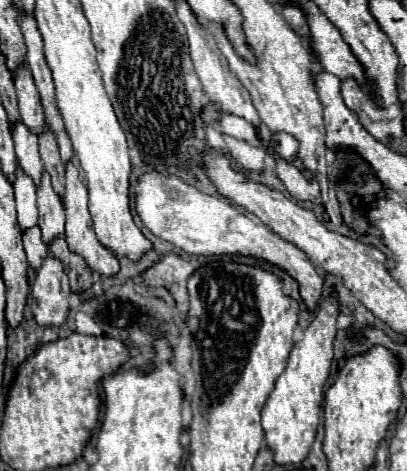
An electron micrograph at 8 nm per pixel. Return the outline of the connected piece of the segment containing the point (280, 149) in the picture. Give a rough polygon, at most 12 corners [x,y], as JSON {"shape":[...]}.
{"shape":[[291,134],[269,136],[277,146],[269,154],[277,152],[285,160],[293,160],[299,142]]}

